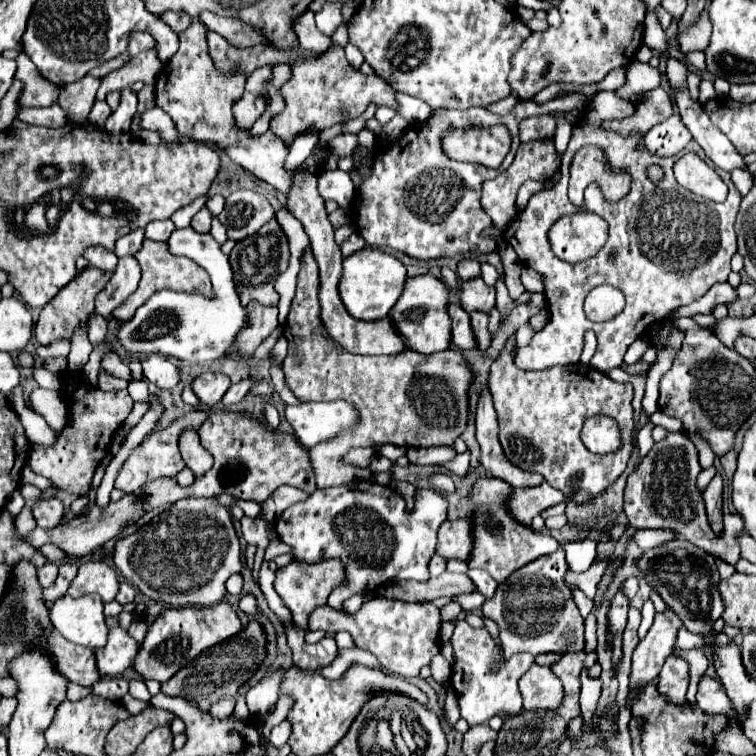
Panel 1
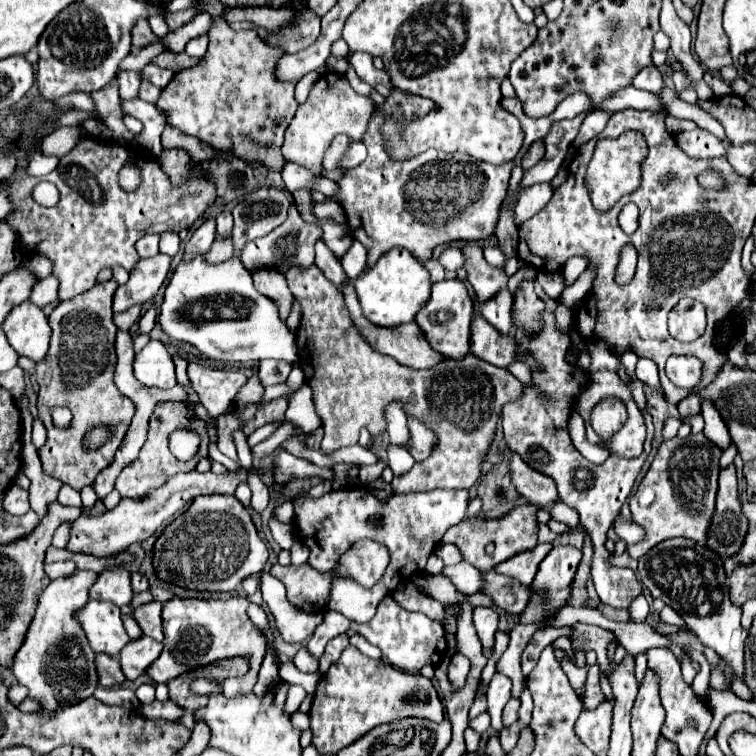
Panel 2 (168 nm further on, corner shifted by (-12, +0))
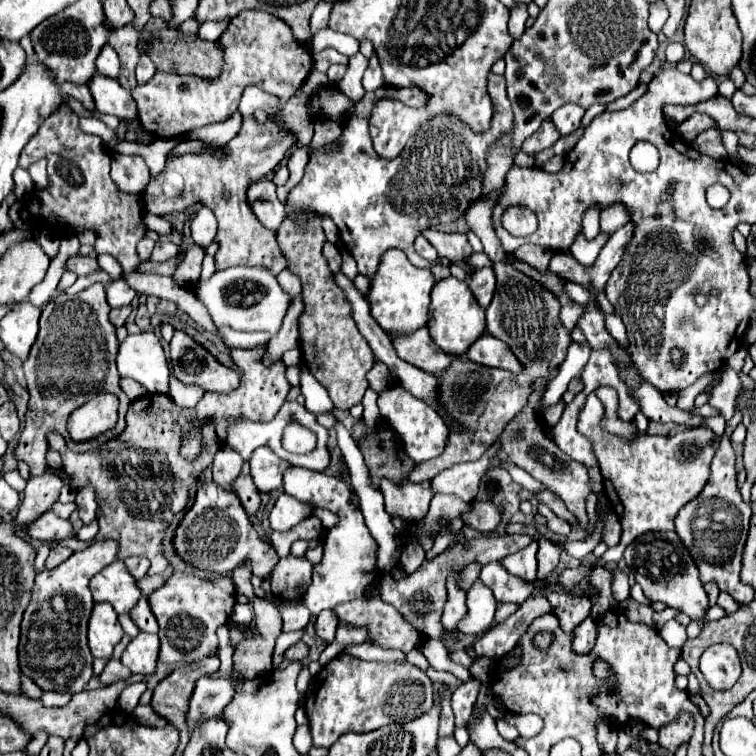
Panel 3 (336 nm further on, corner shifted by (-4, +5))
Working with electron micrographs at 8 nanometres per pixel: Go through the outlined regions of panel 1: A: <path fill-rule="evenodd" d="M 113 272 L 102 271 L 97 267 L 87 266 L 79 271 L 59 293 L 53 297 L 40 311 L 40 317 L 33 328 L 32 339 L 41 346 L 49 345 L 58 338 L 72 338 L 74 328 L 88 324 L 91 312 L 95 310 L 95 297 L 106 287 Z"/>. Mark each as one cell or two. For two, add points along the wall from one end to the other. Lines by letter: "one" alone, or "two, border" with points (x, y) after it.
A: one

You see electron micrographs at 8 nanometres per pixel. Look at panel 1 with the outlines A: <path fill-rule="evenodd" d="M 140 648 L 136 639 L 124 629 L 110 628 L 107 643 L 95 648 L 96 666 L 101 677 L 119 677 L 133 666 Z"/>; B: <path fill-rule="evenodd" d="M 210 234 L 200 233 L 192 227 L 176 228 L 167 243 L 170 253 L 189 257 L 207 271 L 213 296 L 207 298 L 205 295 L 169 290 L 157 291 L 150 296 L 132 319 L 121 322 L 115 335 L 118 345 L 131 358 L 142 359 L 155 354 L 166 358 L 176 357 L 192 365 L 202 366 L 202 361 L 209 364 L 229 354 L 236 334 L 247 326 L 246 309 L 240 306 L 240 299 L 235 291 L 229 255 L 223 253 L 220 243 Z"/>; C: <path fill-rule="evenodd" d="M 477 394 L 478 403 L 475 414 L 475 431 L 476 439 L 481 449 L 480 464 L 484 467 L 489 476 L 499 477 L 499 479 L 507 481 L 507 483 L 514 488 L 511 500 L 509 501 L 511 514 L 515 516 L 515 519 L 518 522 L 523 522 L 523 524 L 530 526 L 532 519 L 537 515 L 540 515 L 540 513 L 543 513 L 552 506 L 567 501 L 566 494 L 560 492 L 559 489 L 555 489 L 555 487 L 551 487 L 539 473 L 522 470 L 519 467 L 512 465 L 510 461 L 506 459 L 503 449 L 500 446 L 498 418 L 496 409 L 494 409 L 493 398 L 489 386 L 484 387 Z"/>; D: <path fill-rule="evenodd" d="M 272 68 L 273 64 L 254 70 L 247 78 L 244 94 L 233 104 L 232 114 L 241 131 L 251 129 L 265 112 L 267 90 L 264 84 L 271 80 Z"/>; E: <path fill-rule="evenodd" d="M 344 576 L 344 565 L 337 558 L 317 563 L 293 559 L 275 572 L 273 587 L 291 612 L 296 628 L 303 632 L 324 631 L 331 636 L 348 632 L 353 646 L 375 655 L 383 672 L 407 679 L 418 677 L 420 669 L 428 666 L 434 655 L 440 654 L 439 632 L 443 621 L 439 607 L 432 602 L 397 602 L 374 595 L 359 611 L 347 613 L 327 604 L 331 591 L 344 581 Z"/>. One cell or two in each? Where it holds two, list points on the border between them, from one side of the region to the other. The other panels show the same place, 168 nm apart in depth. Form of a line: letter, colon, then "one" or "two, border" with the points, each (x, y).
A: one
B: one
C: two, border (544, 480), (536, 486), (514, 488)
D: one
E: two, border (326, 604), (321, 604), (309, 615), (309, 629)

